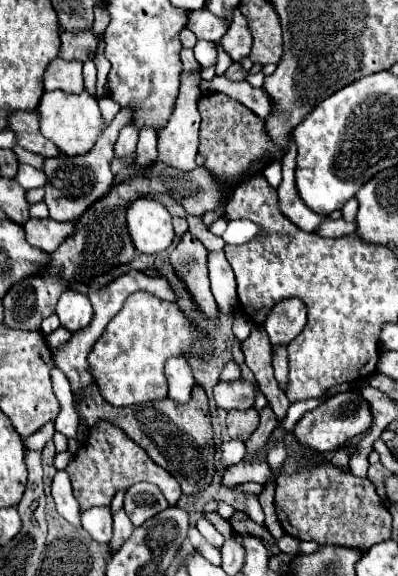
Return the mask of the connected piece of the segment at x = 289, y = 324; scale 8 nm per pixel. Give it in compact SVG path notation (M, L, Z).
M298 299L280 301L266 317L264 329L272 345L288 345L306 325L306 307Z

